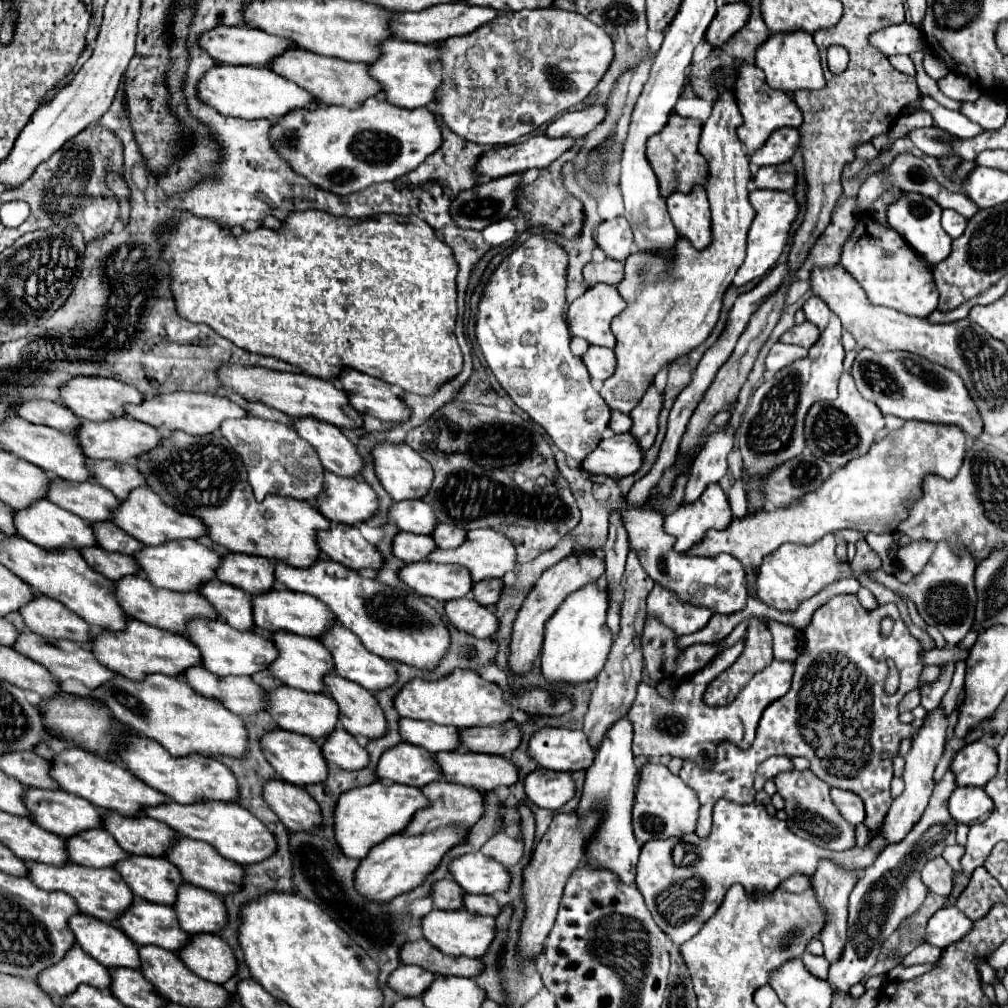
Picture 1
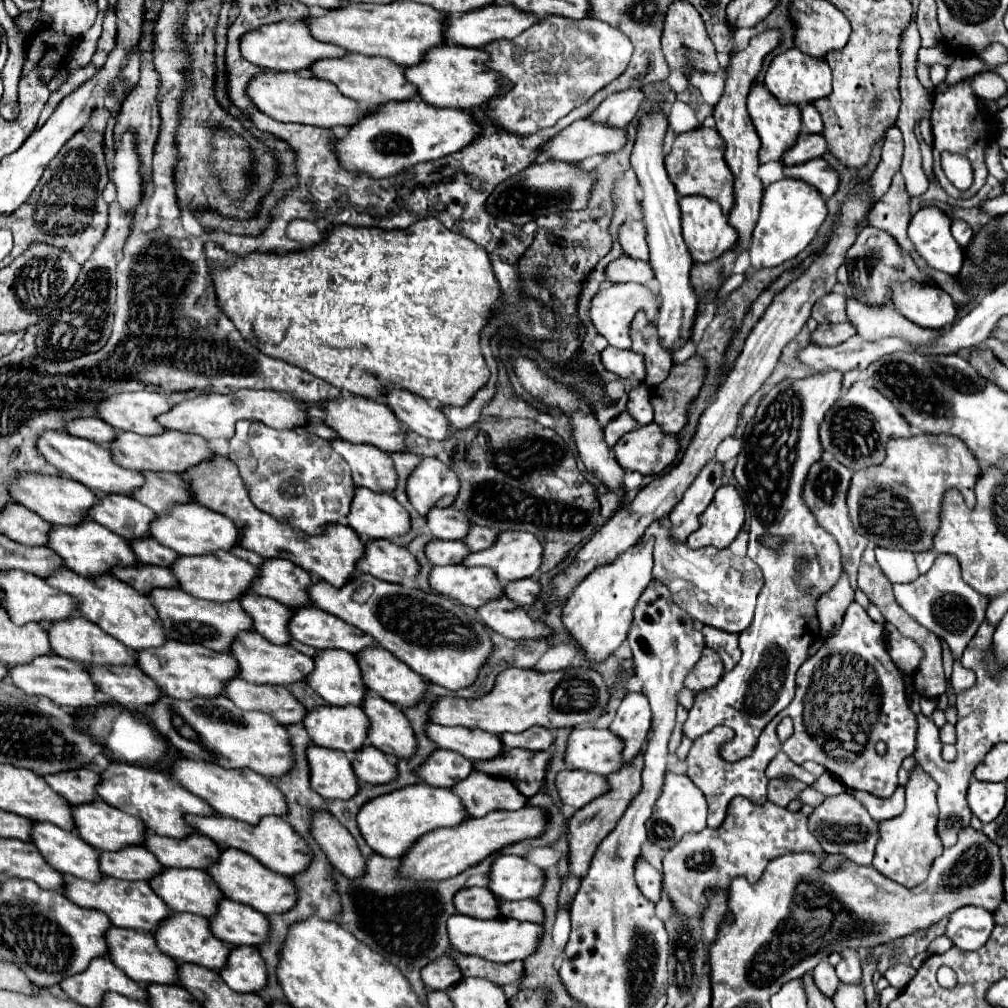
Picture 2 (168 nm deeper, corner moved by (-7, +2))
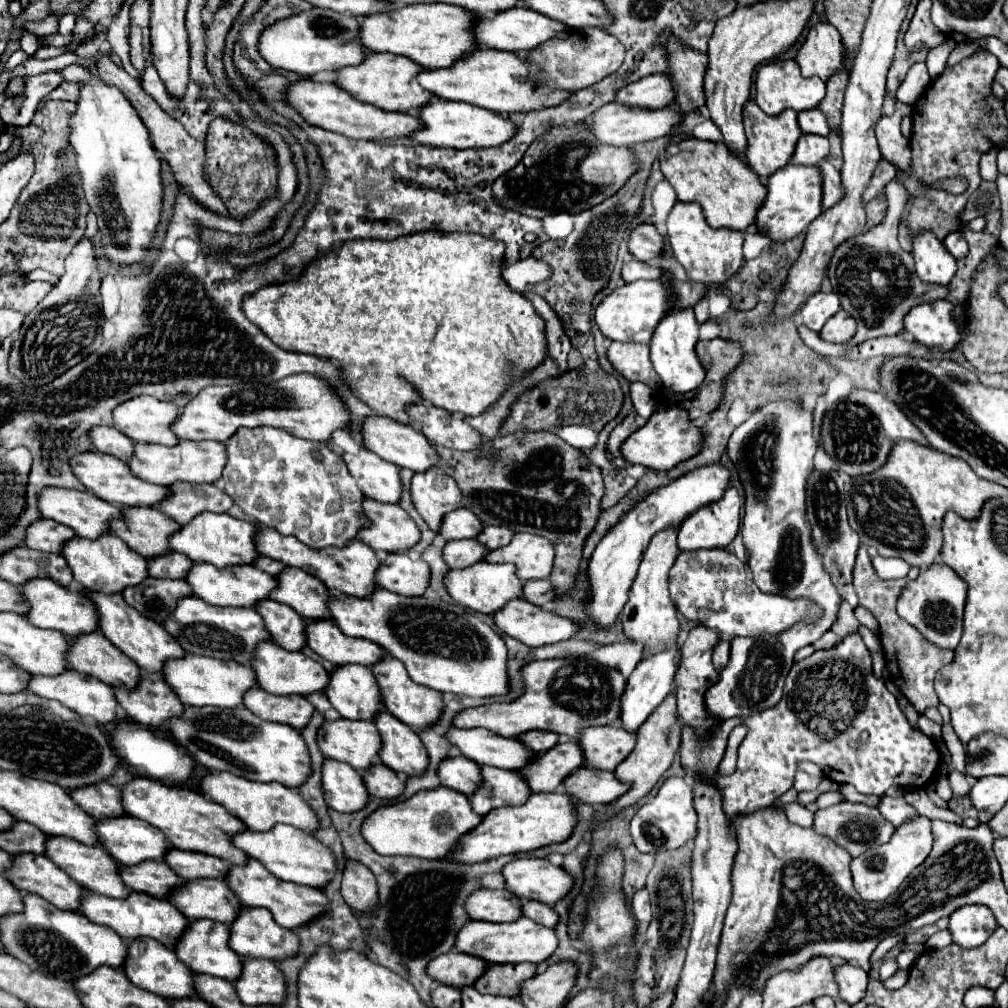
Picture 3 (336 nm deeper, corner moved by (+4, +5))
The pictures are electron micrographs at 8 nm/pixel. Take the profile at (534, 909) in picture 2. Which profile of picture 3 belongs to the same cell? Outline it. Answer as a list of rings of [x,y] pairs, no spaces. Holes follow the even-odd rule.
[[[524,900],[522,904],[522,914],[526,918],[532,918],[534,922],[546,926],[546,928],[556,928],[558,924],[558,912],[542,902],[534,902],[534,900]]]

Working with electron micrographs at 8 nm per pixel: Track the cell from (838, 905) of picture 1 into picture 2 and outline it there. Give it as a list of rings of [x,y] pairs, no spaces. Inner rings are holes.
[[[843,949],[841,951],[841,961],[837,963],[837,977],[843,983],[859,983],[861,981],[861,961],[857,951],[853,949]]]

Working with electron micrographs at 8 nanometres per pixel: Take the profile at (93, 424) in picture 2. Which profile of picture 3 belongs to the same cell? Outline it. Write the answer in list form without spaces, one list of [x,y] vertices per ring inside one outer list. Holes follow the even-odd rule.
[[[98,426],[92,428],[90,440],[94,442],[96,450],[102,454],[116,456],[124,462],[128,462],[134,456],[134,440],[130,440],[126,434],[118,432],[112,426]]]

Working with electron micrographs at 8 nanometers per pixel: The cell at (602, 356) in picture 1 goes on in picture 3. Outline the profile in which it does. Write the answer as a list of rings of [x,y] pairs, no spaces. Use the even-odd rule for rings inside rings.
[[[612,342],[608,350],[608,358],[614,368],[628,382],[644,382],[650,388],[660,388],[658,374],[650,362],[650,346],[638,342]]]

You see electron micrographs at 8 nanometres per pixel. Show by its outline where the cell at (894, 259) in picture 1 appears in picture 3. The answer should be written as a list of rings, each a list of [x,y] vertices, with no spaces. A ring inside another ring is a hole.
[[[936,300],[934,304],[922,304],[906,314],[906,332],[926,348],[938,348],[950,352],[960,342],[960,326],[954,318],[954,304],[948,300]]]

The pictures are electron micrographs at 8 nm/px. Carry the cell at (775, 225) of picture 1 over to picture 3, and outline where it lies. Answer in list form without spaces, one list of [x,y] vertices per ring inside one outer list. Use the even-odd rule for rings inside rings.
[[[786,164],[768,178],[768,196],[758,210],[758,228],[772,242],[786,242],[802,234],[822,212],[822,172],[818,166]]]

